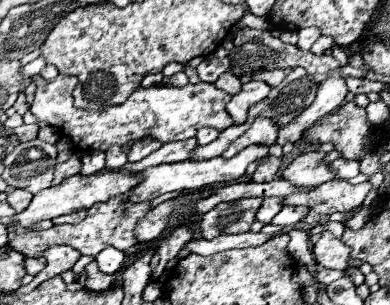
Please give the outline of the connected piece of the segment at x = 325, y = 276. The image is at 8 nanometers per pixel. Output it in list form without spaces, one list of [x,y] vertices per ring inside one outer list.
[[[323,266],[317,268],[317,280],[319,280],[321,284],[331,284],[331,282],[335,282],[335,280],[339,280],[339,278],[343,278],[343,272],[341,272],[341,270],[327,270],[327,268],[323,268]]]

